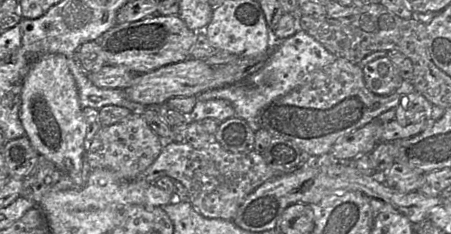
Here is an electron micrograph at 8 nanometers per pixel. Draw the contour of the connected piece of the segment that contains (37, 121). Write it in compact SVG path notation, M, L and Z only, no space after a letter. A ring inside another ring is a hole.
M43 55L30 64L22 81L19 116L25 136L37 153L83 187L81 170L86 152L86 124L77 85L64 55Z

